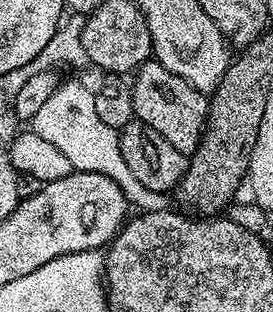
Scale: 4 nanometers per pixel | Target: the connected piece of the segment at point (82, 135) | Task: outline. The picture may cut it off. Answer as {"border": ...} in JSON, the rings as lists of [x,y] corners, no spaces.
{"border":[[[90,104],[87,107],[86,120],[78,120],[72,124],[61,122],[49,126],[45,129],[45,135],[49,142],[53,142],[53,146],[57,146],[57,150],[61,150],[61,154],[65,154],[65,158],[71,160],[74,171],[105,174],[109,178],[113,178],[113,182],[117,182],[121,186],[128,205],[135,207],[136,204],[139,212],[165,212],[172,207],[173,200],[168,193],[145,190],[145,186],[141,186],[141,182],[137,182],[137,177],[129,171],[129,166],[121,155],[118,131],[107,126],[105,122],[101,122],[95,105]]]}

